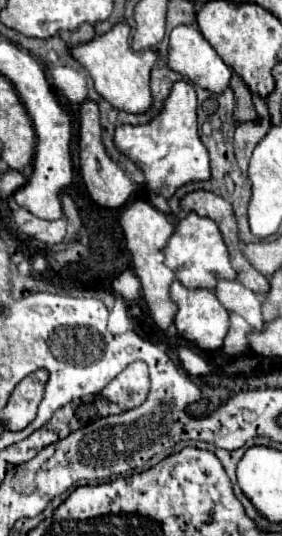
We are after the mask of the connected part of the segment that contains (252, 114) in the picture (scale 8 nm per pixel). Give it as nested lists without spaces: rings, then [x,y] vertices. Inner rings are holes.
[[[232,74],[230,88],[234,90],[234,96],[236,96],[236,108],[234,108],[236,122],[248,122],[248,120],[256,118],[256,110],[254,110],[254,104],[252,104],[252,94],[238,74]]]

